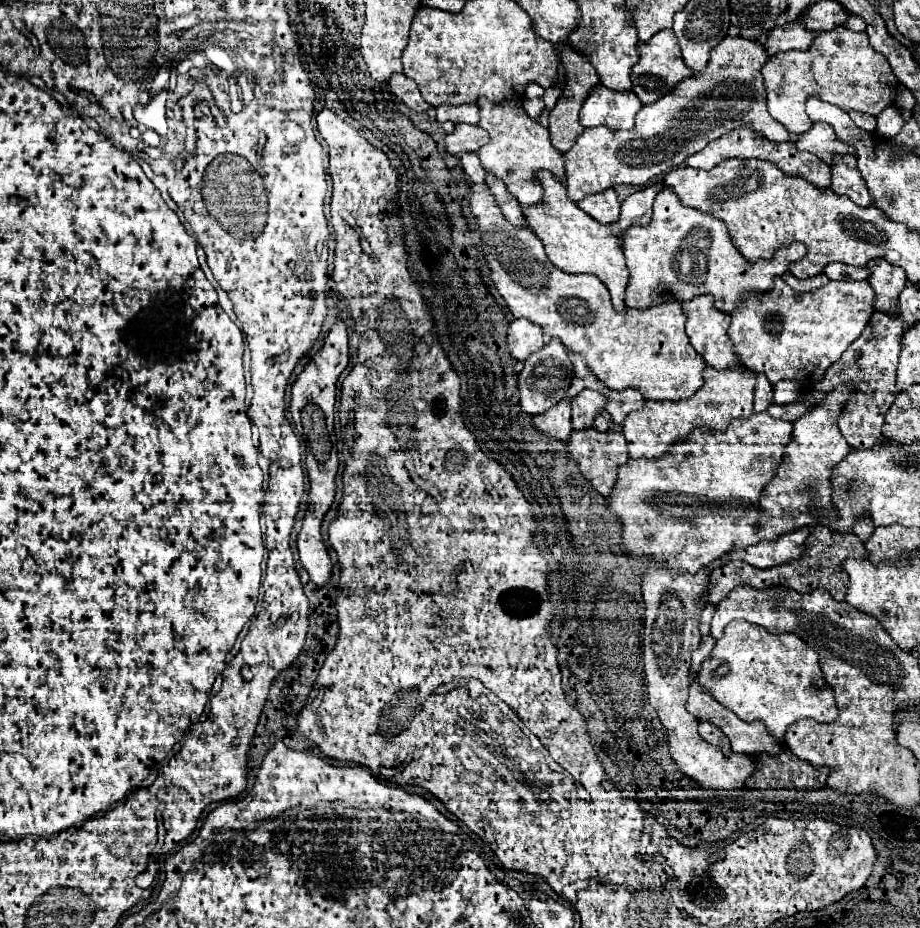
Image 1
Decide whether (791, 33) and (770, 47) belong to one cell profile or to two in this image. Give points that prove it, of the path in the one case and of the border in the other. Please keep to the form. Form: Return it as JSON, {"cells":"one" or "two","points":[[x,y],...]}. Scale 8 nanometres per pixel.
{"cells":"one","points":[[778,34]]}

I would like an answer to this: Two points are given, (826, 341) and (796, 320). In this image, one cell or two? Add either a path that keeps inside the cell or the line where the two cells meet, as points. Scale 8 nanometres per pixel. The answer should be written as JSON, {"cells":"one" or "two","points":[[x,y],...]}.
{"cells":"one","points":[[814,336]]}

